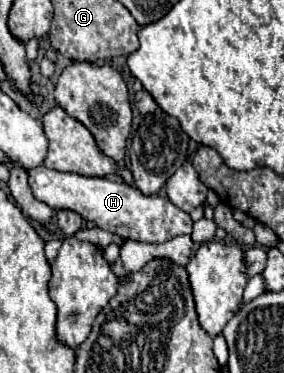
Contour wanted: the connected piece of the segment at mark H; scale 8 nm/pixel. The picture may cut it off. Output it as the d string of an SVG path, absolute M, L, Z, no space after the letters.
M46 166L30 168L28 172L28 184L36 200L48 204L52 210L72 210L80 214L84 220L96 222L98 228L114 232L122 236L124 240L138 240L138 242L152 242L162 244L166 240L172 240L180 234L192 232L192 220L190 214L174 206L168 198L162 196L146 196L138 192L138 188L116 182L108 178L92 178L72 172L54 172Z

